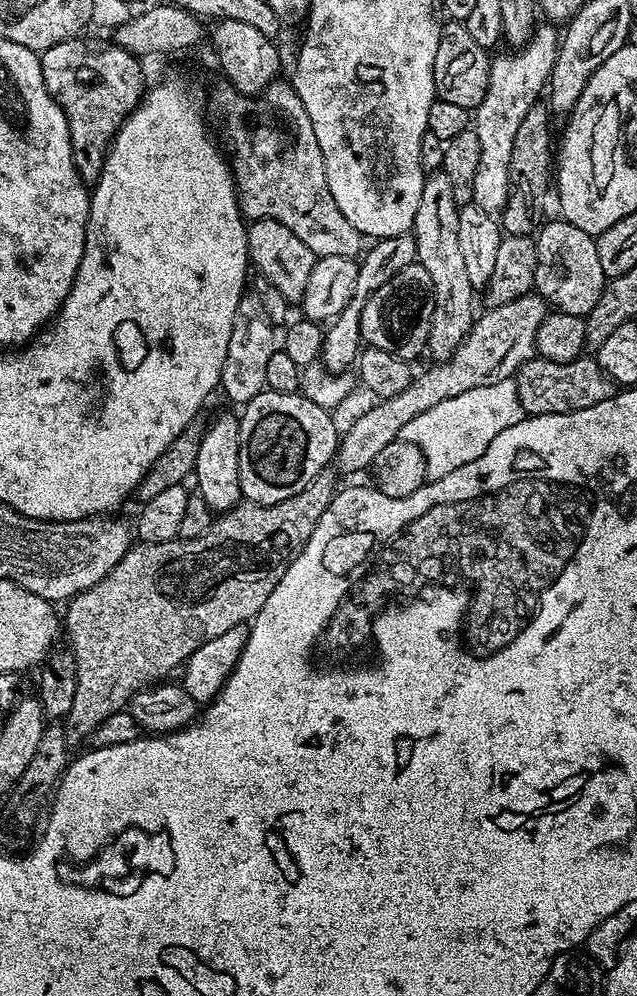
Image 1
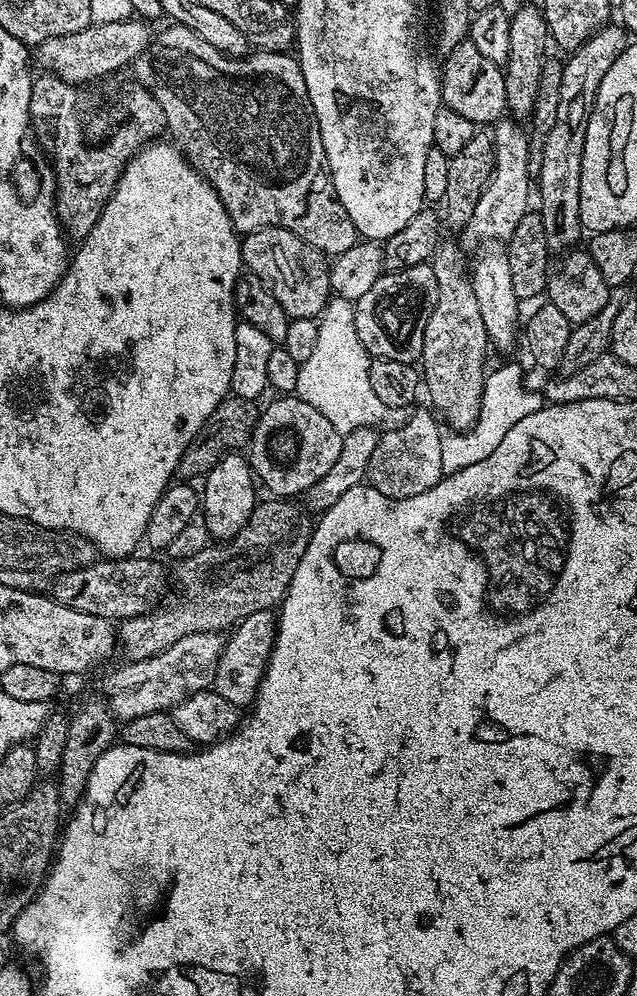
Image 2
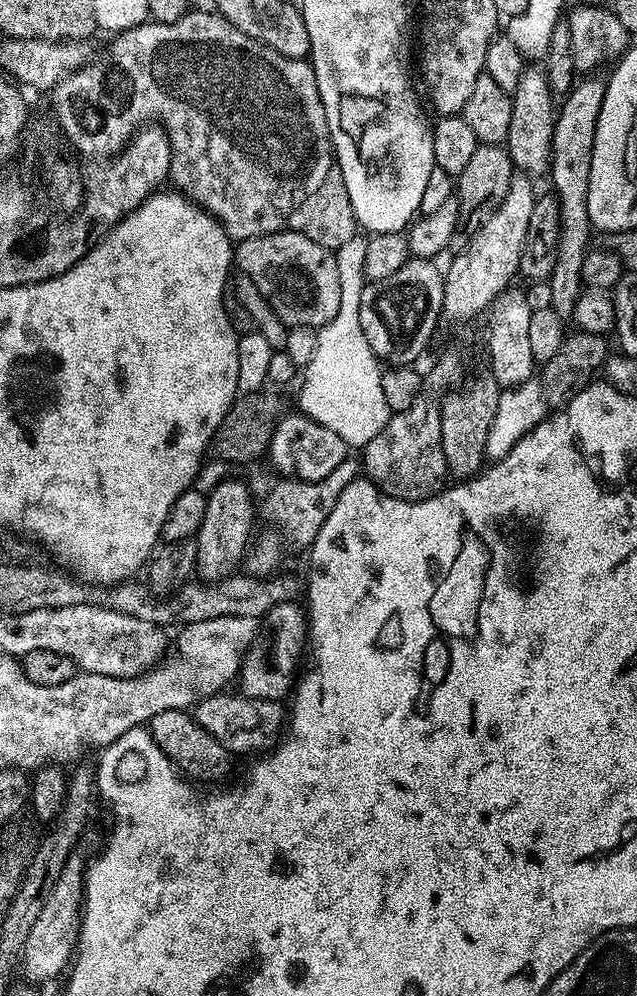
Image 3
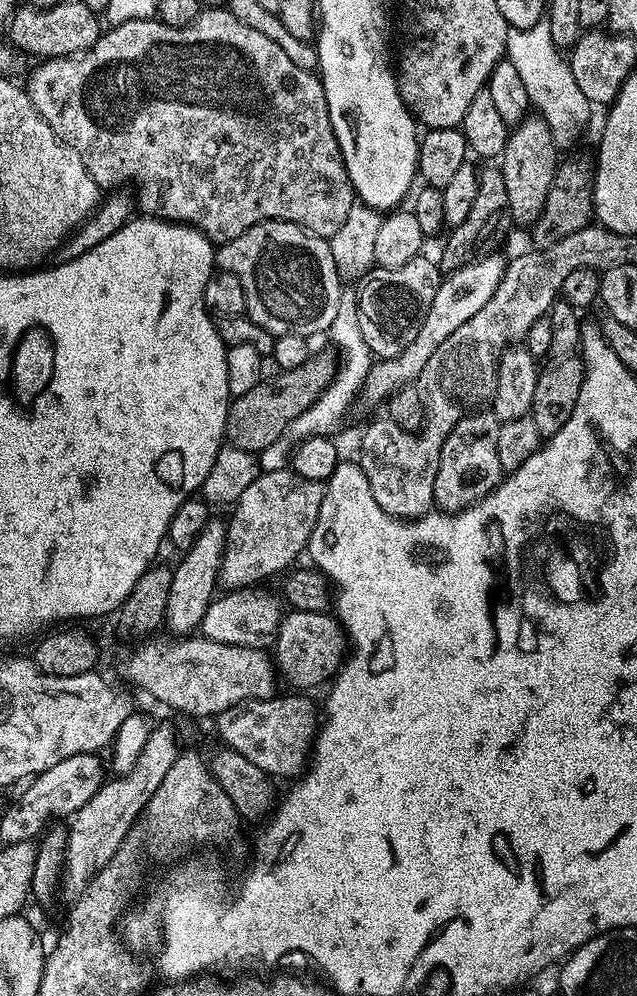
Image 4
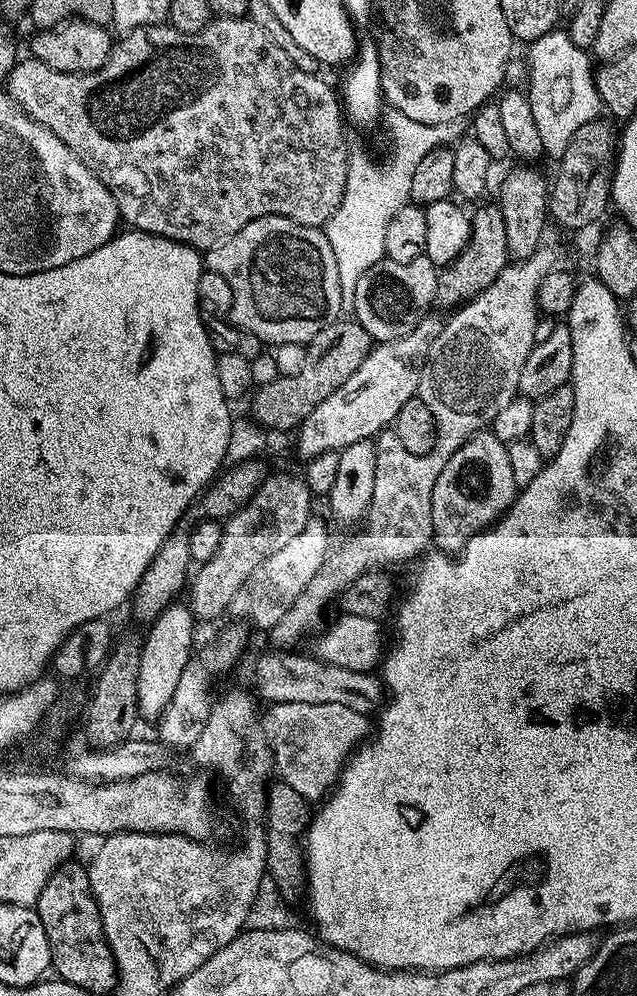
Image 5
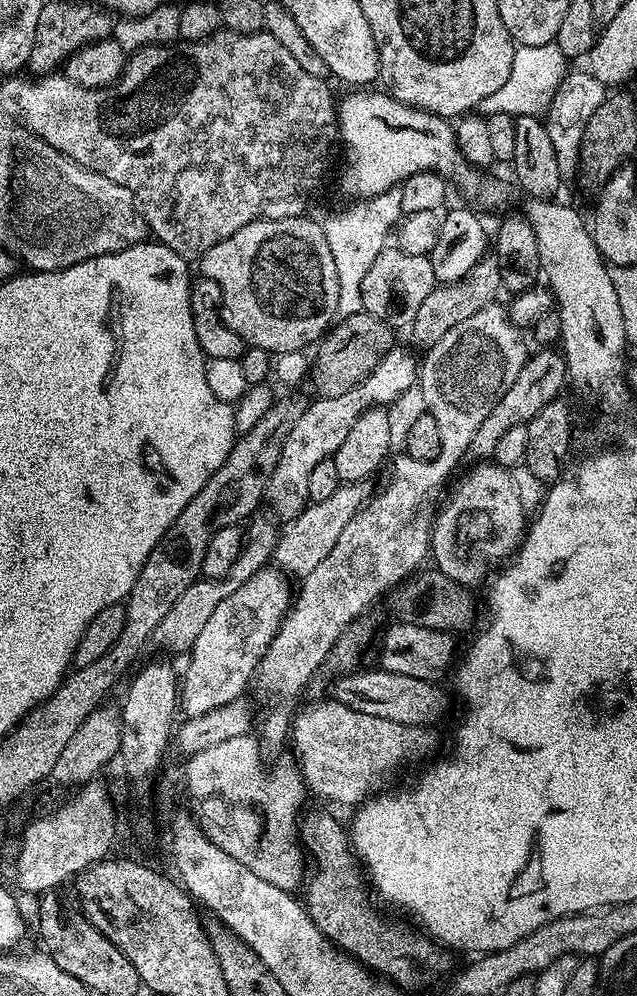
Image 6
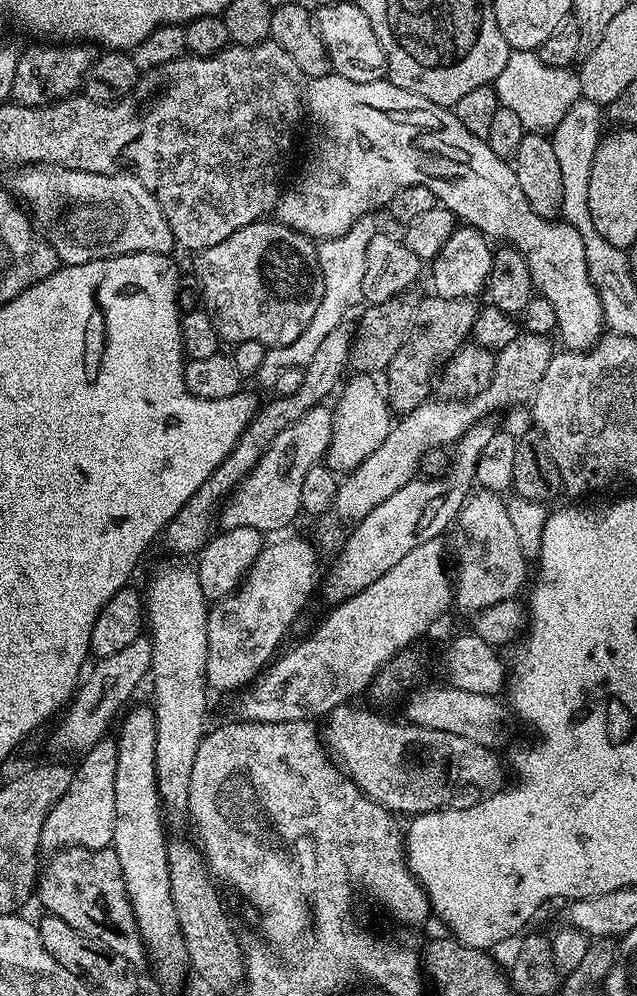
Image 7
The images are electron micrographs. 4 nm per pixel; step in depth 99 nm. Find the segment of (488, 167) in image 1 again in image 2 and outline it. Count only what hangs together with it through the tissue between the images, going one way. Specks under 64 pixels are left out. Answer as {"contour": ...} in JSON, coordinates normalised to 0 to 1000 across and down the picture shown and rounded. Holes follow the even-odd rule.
{"contour":[[[790,118],[776,126],[776,167],[750,207],[744,207],[744,219],[725,230],[727,244],[752,246],[755,243],[796,243],[807,235],[807,227],[832,212],[832,173],[829,177],[829,157],[832,158],[832,137],[804,118]]]}

